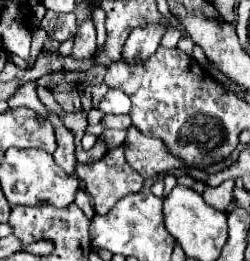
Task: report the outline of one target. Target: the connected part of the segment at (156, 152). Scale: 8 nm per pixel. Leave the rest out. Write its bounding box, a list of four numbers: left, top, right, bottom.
[125,126,179,178]

